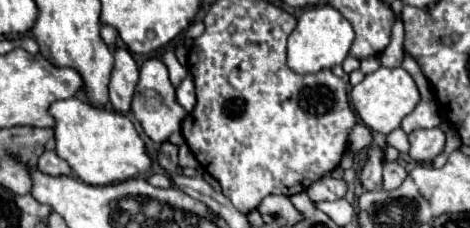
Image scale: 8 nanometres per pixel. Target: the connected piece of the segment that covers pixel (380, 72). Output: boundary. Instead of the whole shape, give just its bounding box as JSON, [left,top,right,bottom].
[351,67,419,135]

